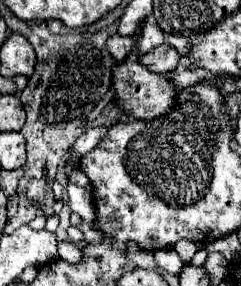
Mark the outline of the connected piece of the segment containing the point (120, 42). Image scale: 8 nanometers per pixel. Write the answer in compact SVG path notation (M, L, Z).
M112 35L106 41L108 53L116 57L116 61L124 61L124 53L128 53L128 45L132 45L132 37L122 37L122 35Z

